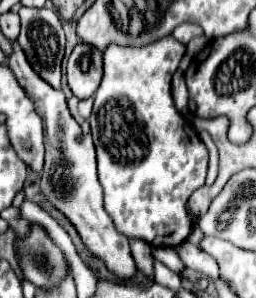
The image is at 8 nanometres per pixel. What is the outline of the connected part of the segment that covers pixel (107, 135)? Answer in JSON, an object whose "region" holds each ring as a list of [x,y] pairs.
{"region":[[[165,36],[145,46],[109,44],[103,50],[103,80],[89,116],[91,136],[97,148],[99,182],[103,186],[103,206],[121,234],[141,238],[153,246],[177,246],[187,238],[193,224],[187,200],[193,190],[205,184],[207,174],[207,148],[175,110],[171,98],[171,76],[183,54],[185,46],[173,36]]]}

